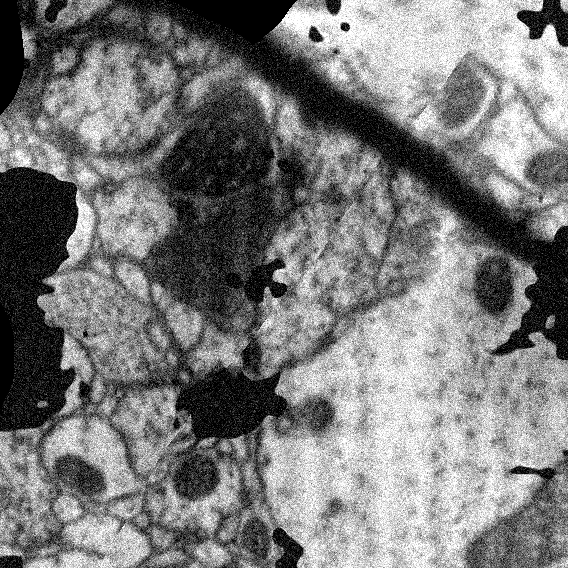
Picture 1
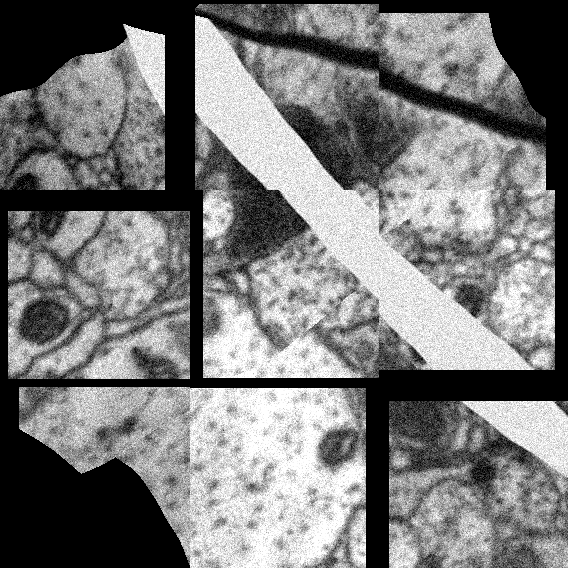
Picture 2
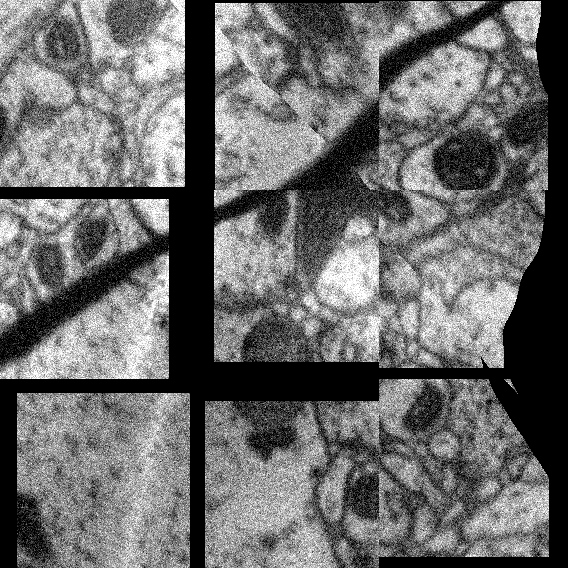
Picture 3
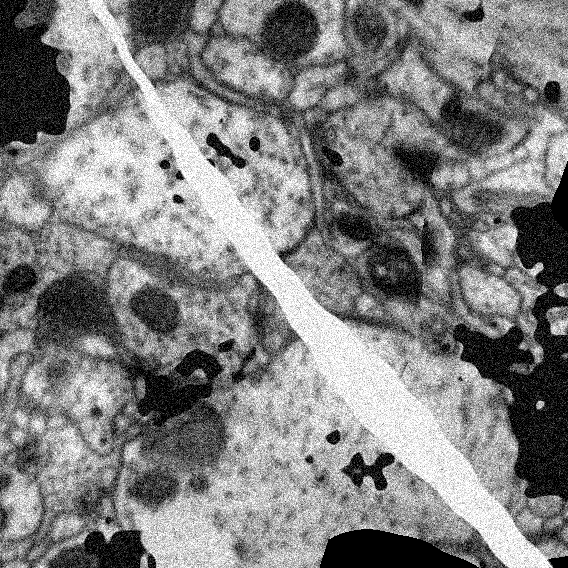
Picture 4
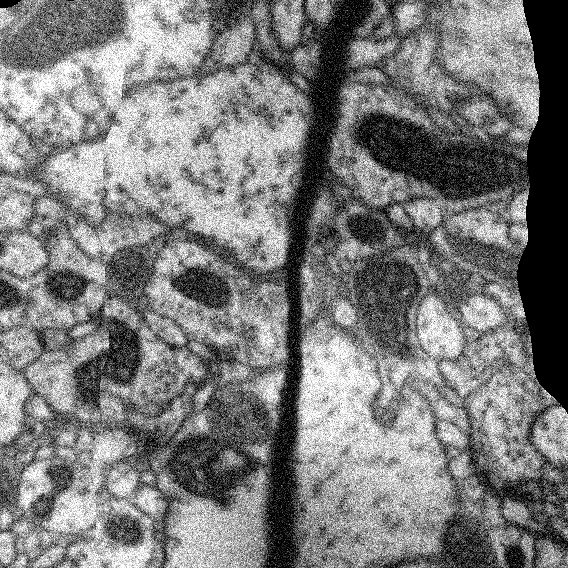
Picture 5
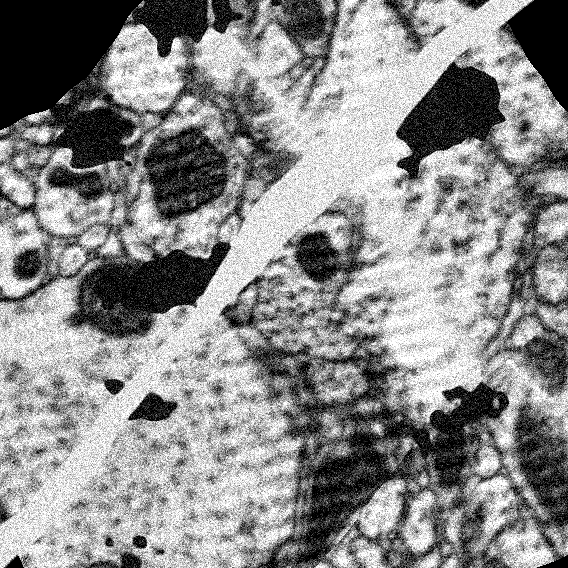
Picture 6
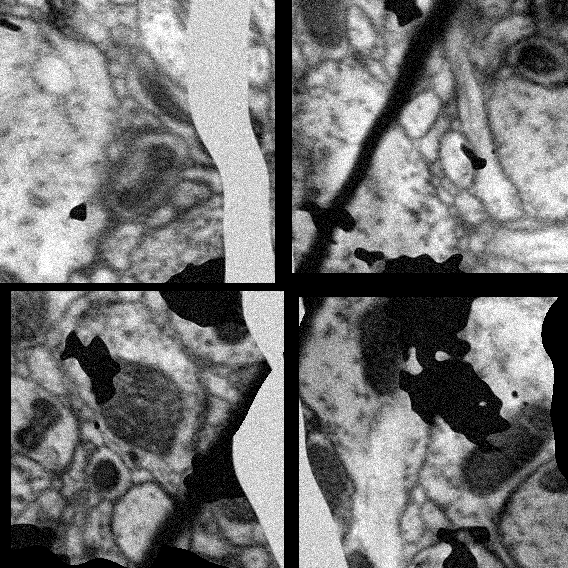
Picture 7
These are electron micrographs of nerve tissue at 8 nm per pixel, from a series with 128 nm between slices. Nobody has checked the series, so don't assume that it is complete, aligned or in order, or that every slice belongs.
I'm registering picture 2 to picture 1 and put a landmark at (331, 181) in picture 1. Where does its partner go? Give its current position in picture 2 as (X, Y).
(400, 209)

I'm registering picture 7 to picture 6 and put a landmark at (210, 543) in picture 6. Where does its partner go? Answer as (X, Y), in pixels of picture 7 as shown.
(4, 55)

